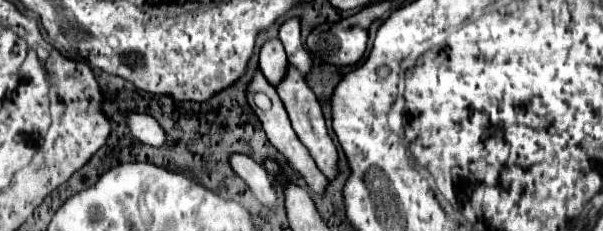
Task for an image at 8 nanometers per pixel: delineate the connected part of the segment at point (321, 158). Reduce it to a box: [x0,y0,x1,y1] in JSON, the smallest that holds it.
[276,64,338,180]

